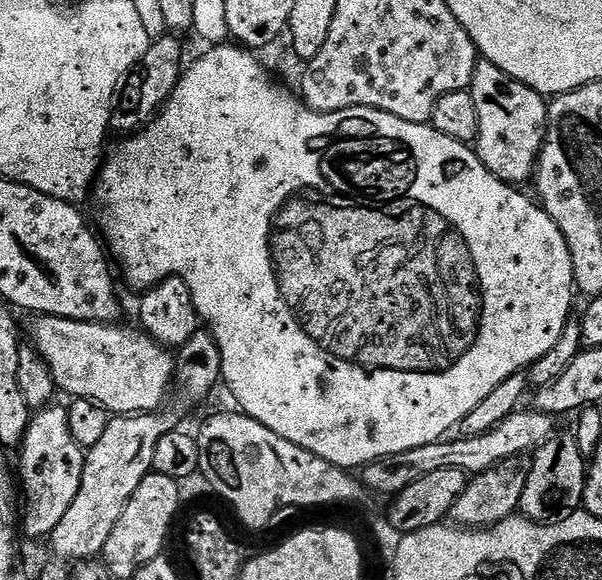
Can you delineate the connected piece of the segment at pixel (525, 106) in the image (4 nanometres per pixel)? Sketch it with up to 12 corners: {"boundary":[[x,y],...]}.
{"boundary":[[484,59],[479,161],[506,184],[535,175],[548,101]]}

